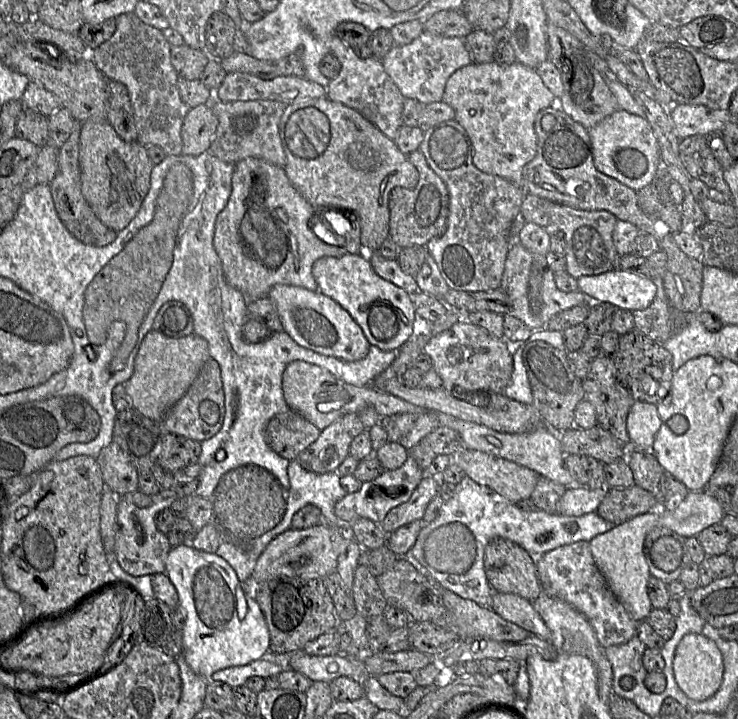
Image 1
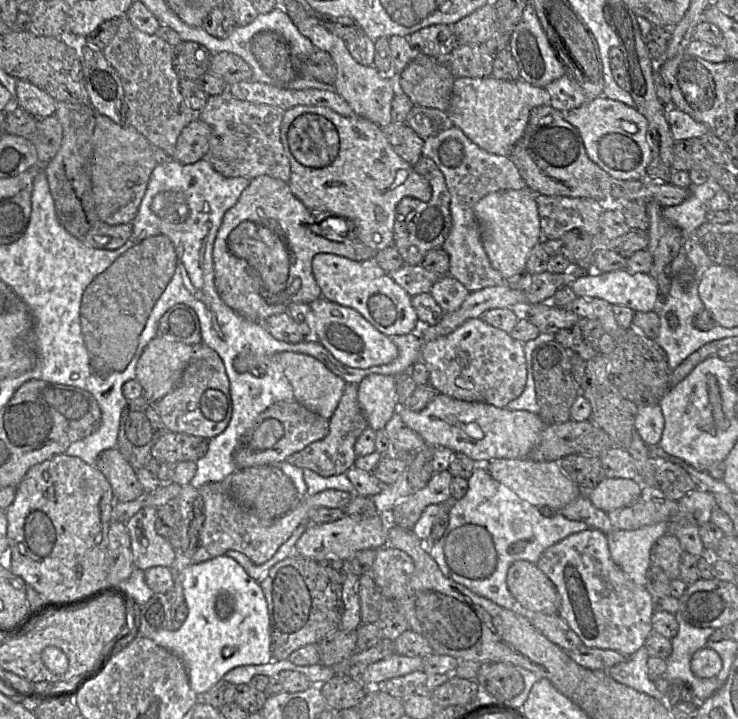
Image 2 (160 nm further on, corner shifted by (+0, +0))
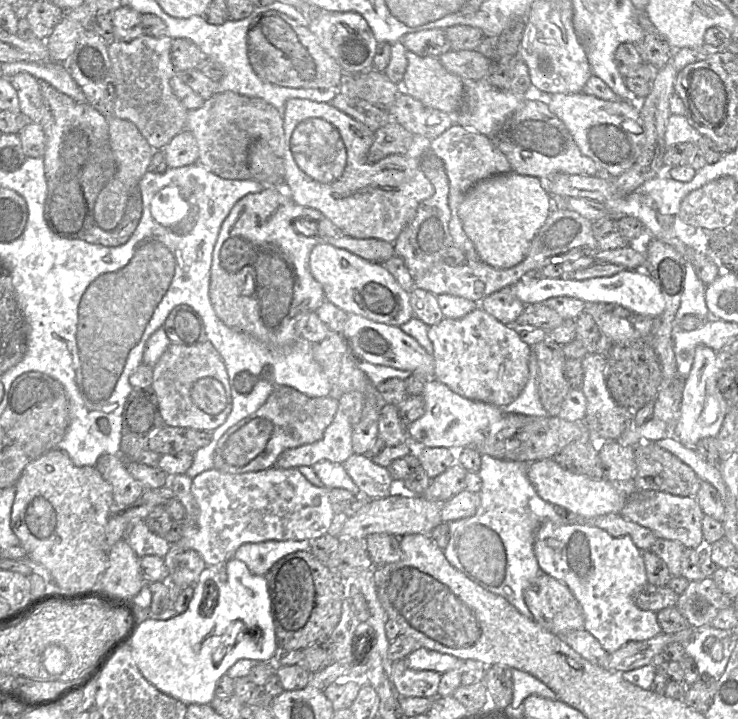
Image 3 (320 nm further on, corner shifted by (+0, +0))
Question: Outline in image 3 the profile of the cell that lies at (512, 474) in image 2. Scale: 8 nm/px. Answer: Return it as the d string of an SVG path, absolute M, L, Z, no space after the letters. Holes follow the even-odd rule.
M553 459L530 463L527 476L539 497L544 501L554 506L563 507L584 518L620 513L627 498L627 495L620 490L618 484L612 483L606 478L594 480L584 475L571 473Z

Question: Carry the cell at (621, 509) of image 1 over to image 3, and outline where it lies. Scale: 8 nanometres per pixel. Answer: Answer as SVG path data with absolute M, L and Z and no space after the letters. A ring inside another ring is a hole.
M634 490L627 496L620 515L650 529L657 538L677 541L685 548L696 549L704 544L701 526L704 514L695 497L655 490Z

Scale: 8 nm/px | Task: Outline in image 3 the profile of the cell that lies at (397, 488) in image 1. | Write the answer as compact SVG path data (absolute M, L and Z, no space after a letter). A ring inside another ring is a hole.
M274 466L245 474L229 474L217 469L204 471L192 479L192 494L198 504L199 515L194 524L185 524L184 518L184 549L195 550L207 566L212 566L234 558L236 550L244 544L318 539L328 534L335 523L329 492L326 487L312 485L297 468L280 469Z

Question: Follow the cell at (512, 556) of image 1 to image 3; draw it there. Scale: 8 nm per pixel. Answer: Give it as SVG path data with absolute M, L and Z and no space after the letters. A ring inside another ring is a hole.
M541 572L524 591L534 620L555 635L584 629L583 609L561 581Z

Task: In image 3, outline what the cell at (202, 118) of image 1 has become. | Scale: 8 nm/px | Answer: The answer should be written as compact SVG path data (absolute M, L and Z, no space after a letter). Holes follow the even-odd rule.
M187 129L177 134L162 150L169 168L192 165L199 159L197 141Z

